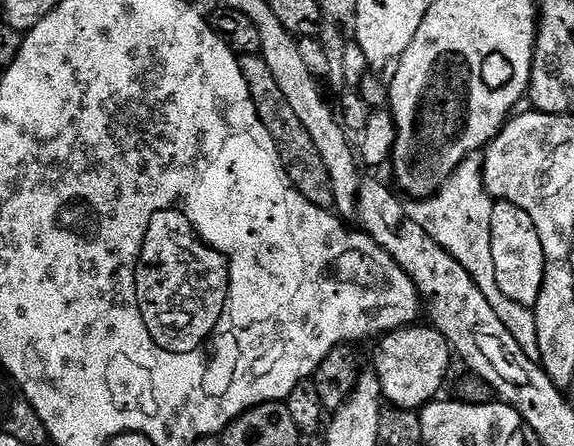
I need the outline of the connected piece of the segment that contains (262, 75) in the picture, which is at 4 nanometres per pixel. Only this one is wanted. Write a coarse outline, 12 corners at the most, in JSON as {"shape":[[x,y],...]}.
{"shape":[[269,64],[239,67],[291,185],[330,207],[329,172]]}

